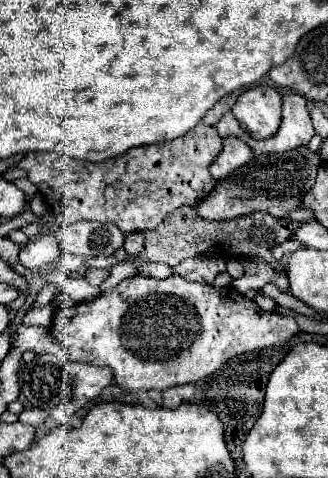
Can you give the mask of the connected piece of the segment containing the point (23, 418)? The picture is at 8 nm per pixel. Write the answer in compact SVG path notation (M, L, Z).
M24 410L20 416L20 422L24 422L24 424L32 424L32 426L38 426L38 424L42 424L44 422L44 418L46 418L46 412L44 410Z

